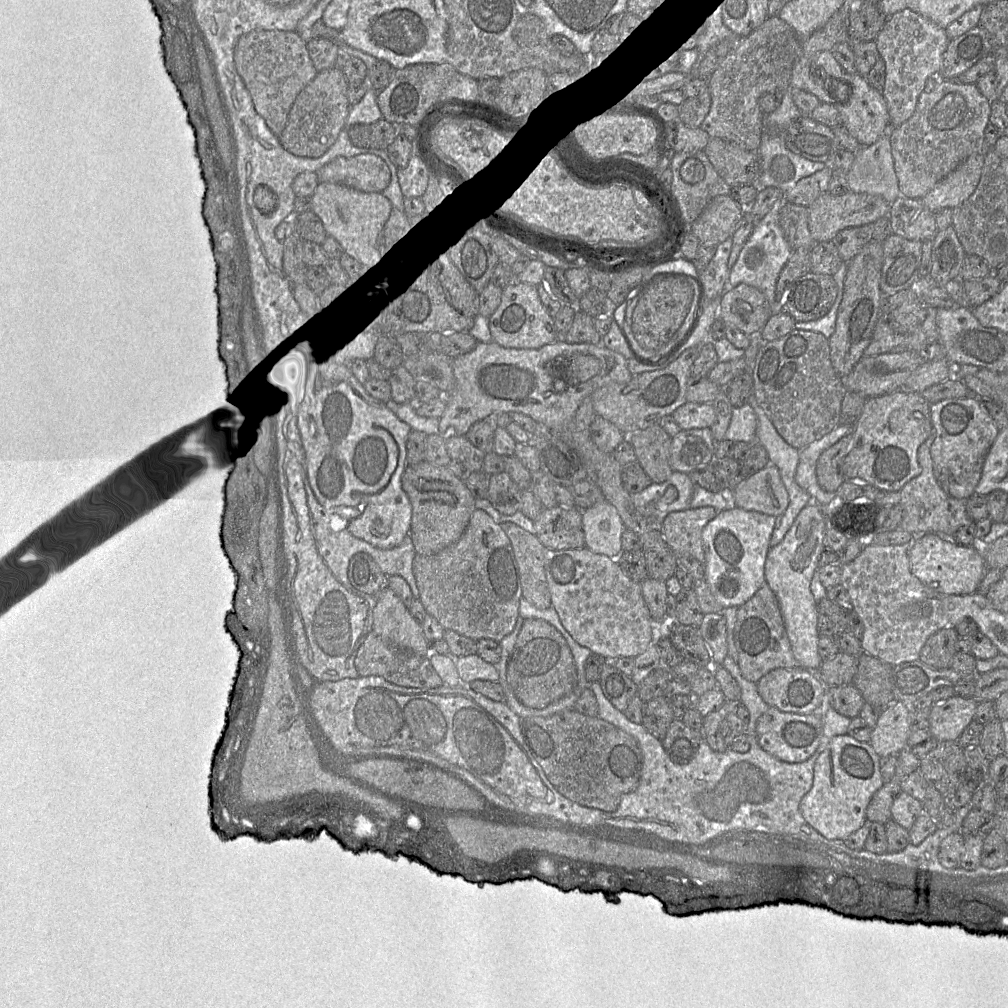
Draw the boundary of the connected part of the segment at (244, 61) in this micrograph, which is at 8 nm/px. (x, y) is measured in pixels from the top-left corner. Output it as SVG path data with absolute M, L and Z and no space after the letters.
M256 29L239 38L234 61L252 96L256 111L271 131L280 136L297 95L318 73L309 56L307 43L296 31Z

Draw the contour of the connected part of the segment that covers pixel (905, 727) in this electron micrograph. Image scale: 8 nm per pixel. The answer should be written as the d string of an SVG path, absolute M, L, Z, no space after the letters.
M898 701L881 710L869 739L869 744L880 758L897 755L906 749L910 734L910 713L909 705Z

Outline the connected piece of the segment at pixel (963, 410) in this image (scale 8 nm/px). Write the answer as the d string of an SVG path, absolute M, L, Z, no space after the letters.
M974 395L933 403L930 416L935 433L930 448L934 475L949 496L968 499L975 494L985 457L1000 429L983 407L981 399Z

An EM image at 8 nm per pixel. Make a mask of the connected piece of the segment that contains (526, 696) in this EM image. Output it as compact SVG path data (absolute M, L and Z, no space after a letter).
M524 619L507 661L507 681L513 694L530 708L544 708L571 692L577 684L573 655L559 631L542 619Z

